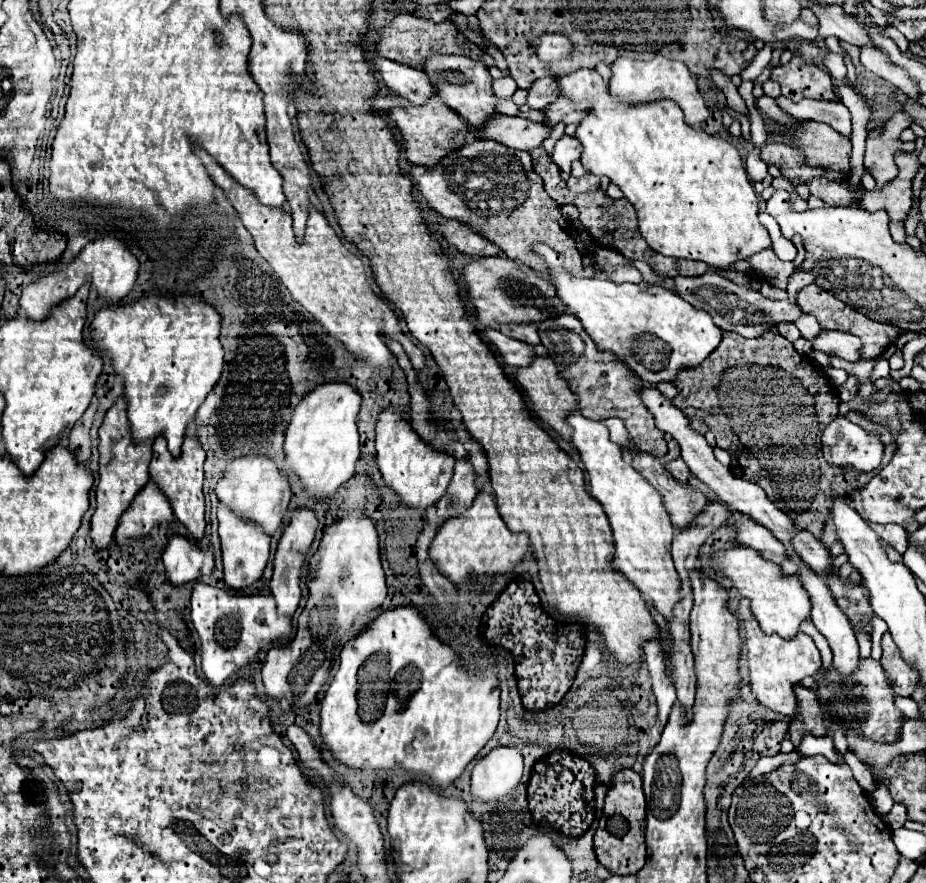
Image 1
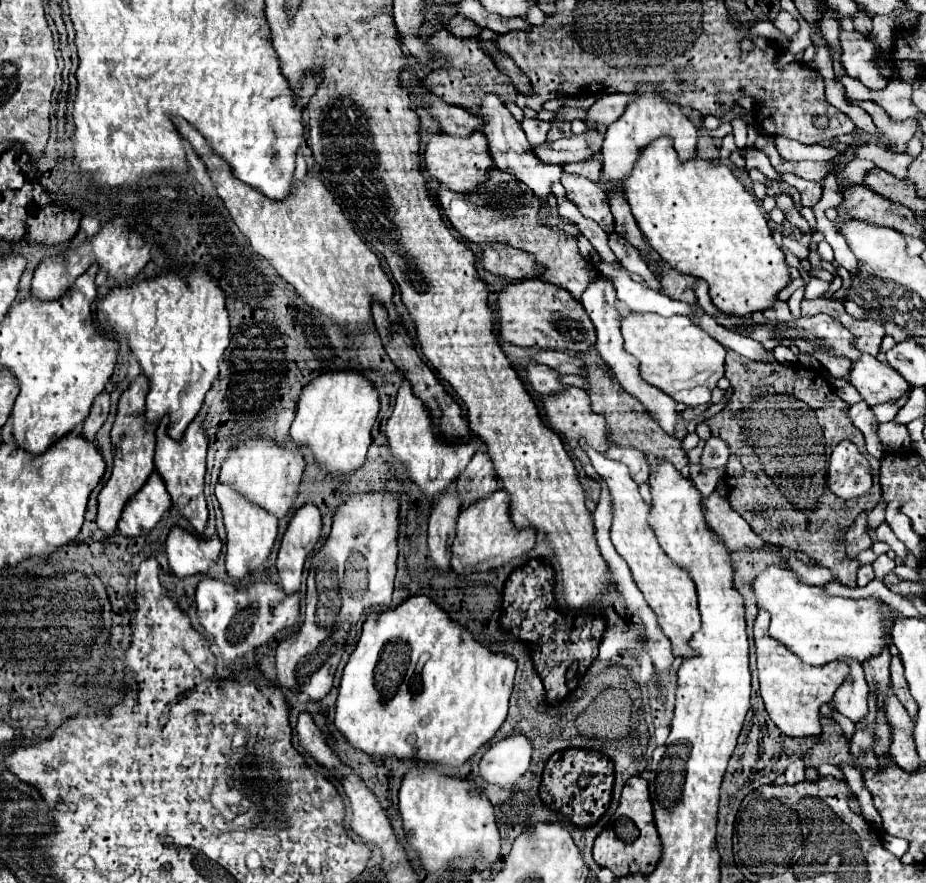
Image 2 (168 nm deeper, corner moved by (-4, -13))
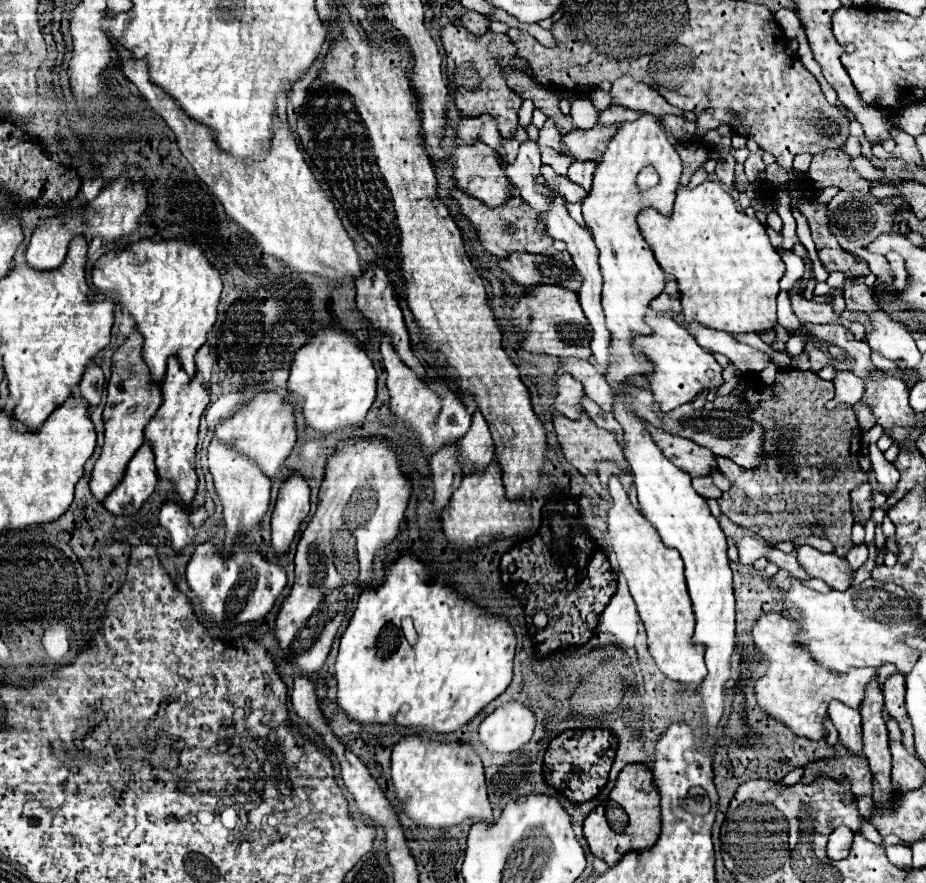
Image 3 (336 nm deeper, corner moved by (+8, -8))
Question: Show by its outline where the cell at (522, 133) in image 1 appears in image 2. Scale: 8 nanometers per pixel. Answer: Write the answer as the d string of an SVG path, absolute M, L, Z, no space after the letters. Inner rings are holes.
M586 133L586 135L574 135L574 137L564 137L558 141L546 141L538 147L534 147L534 155L540 161L546 163L572 163L572 161L584 161L598 153L602 149L602 135L600 133Z

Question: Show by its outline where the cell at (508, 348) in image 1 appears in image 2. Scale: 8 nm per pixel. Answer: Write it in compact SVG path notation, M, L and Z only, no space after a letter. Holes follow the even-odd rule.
M528 363L526 365L526 375L528 381L532 383L536 393L542 395L550 395L560 391L564 385L558 381L558 373L554 369L550 369L548 365L538 365L538 363Z

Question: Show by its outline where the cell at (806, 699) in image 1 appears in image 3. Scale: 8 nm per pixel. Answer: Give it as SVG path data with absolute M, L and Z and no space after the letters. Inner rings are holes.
M840 756L832 760L812 762L804 768L802 782L814 782L816 778L832 778L842 782L844 778L850 782L852 794L858 796L872 796L872 772L868 768L866 758L860 756Z

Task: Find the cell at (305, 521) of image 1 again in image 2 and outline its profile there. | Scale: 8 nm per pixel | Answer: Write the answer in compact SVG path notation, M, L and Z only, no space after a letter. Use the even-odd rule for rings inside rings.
M312 503L302 505L290 519L276 561L280 587L286 595L294 595L300 591L302 569L308 555L314 551L314 545L320 539L320 531L322 531L320 511Z

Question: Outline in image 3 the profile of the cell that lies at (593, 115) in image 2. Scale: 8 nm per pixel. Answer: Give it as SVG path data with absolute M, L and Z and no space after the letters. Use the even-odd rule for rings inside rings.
M622 76L614 82L610 96L612 96L612 104L620 104L624 108L648 112L654 116L664 116L664 114L682 116L684 114L680 108L674 108L666 100L662 100L662 96L654 92L654 88L638 80L630 80L628 76Z

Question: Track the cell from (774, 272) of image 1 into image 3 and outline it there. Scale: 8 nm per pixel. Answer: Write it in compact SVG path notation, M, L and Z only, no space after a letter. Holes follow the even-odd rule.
M780 292L778 294L778 324L784 326L788 332L798 332L802 322L796 318L792 304L790 304L790 294Z

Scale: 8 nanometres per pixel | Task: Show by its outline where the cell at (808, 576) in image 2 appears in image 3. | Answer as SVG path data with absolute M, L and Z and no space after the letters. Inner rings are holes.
M810 546L798 548L798 562L812 578L824 580L832 590L850 588L856 572L850 568L846 558L834 554L822 554Z

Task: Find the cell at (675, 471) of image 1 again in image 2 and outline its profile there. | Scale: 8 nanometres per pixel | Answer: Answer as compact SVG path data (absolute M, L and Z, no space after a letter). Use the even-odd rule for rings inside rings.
M712 493L708 499L702 499L704 513L706 513L706 523L708 527L724 541L724 545L730 551L744 549L746 545L756 545L760 547L764 541L750 529L746 519L736 513L728 499L720 497L720 493Z

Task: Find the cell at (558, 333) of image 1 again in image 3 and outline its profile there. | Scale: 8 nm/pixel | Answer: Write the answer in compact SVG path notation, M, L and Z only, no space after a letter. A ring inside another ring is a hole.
M646 424L646 428L650 430L654 442L660 446L666 458L672 460L672 464L676 464L678 468L686 470L690 476L710 476L716 470L718 462L710 450L698 446L692 440L662 432L652 424Z

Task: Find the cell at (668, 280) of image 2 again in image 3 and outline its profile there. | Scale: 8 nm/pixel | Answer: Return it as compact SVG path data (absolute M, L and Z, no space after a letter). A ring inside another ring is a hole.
M668 282L666 284L666 290L652 302L650 308L654 312L660 312L660 314L680 312L682 306L680 306L680 296L678 296L678 290L676 290L676 282Z

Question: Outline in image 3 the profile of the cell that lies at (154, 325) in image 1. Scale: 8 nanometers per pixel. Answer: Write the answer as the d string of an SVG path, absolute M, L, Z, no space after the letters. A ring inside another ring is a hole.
M138 240L122 250L102 254L92 268L94 286L116 294L144 336L142 356L158 382L166 374L166 360L178 356L188 374L196 372L194 354L206 342L206 334L216 322L222 280L208 262L202 248L188 240Z

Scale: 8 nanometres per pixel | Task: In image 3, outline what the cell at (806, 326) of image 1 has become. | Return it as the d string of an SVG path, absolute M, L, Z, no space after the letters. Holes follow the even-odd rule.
M838 372L834 386L836 386L836 402L846 402L846 404L856 404L866 388L862 384L862 378L854 376L852 372Z

